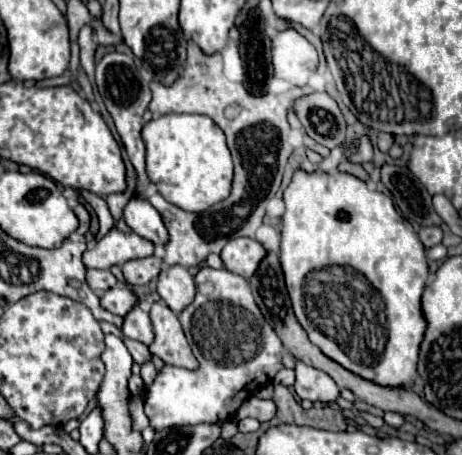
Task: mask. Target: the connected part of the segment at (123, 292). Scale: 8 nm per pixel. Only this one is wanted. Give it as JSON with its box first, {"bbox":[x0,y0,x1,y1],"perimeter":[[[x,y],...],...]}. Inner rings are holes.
{"bbox":[101,285,137,315],"perimeter":[[[113,285],[111,289],[107,289],[103,295],[101,295],[101,307],[107,309],[109,313],[115,313],[115,315],[127,315],[133,305],[137,303],[137,297],[135,293],[127,287],[127,285]]]}

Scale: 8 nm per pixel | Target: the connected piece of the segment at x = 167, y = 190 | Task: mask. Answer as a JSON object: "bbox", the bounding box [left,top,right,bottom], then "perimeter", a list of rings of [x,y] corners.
{"bbox":[141,113,233,211],"perimeter":[[[169,113],[151,119],[141,131],[147,149],[147,175],[159,193],[185,211],[205,211],[229,197],[233,161],[223,131],[211,117],[195,113]]]}

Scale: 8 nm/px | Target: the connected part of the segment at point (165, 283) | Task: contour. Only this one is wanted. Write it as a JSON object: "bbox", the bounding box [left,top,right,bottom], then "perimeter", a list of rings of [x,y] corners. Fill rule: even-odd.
{"bbox":[157,265,195,313],"perimeter":[[[165,265],[157,277],[157,293],[171,307],[171,311],[181,313],[195,297],[193,275],[181,265]]]}

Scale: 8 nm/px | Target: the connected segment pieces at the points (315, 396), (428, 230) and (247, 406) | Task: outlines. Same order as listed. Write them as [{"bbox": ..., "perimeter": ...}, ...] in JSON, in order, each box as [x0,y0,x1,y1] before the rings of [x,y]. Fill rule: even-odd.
[{"bbox":[295,361,339,401],"perimeter":[[[297,361],[295,365],[295,393],[301,397],[301,399],[309,399],[309,401],[335,401],[339,397],[339,387],[335,385],[335,381],[311,367],[311,365],[305,365],[303,361]]]},{"bbox":[419,227,443,249],"perimeter":[[[421,227],[421,229],[419,229],[419,239],[421,239],[421,243],[429,249],[429,247],[441,243],[443,231],[441,231],[441,227]]]},{"bbox":[237,395,275,421],"perimeter":[[[251,395],[243,405],[241,409],[237,411],[237,419],[245,419],[245,417],[253,417],[257,421],[271,421],[275,415],[275,403],[273,401],[263,401],[255,395]]]}]

